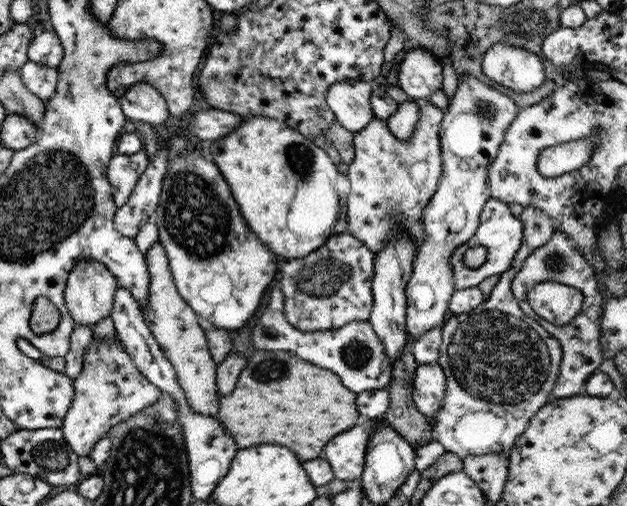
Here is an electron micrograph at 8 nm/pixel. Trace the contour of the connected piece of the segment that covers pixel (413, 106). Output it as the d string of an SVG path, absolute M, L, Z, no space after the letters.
M415 100L398 105L397 111L384 122L384 128L390 138L396 140L398 144L405 145L413 137L419 121L419 105L415 103Z

